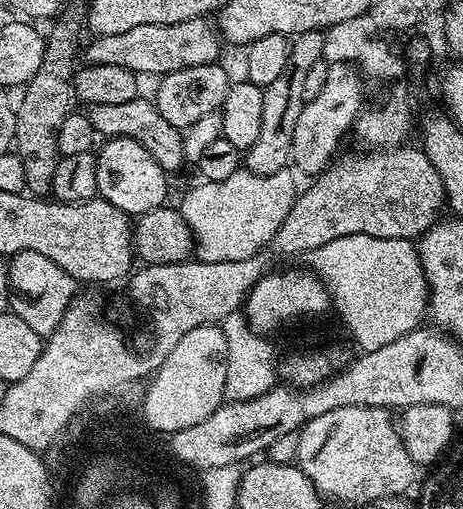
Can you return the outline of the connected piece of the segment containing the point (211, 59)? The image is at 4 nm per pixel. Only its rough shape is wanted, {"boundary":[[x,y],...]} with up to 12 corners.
{"boundary":[[205,17],[95,36],[89,64],[165,75],[219,60]]}

